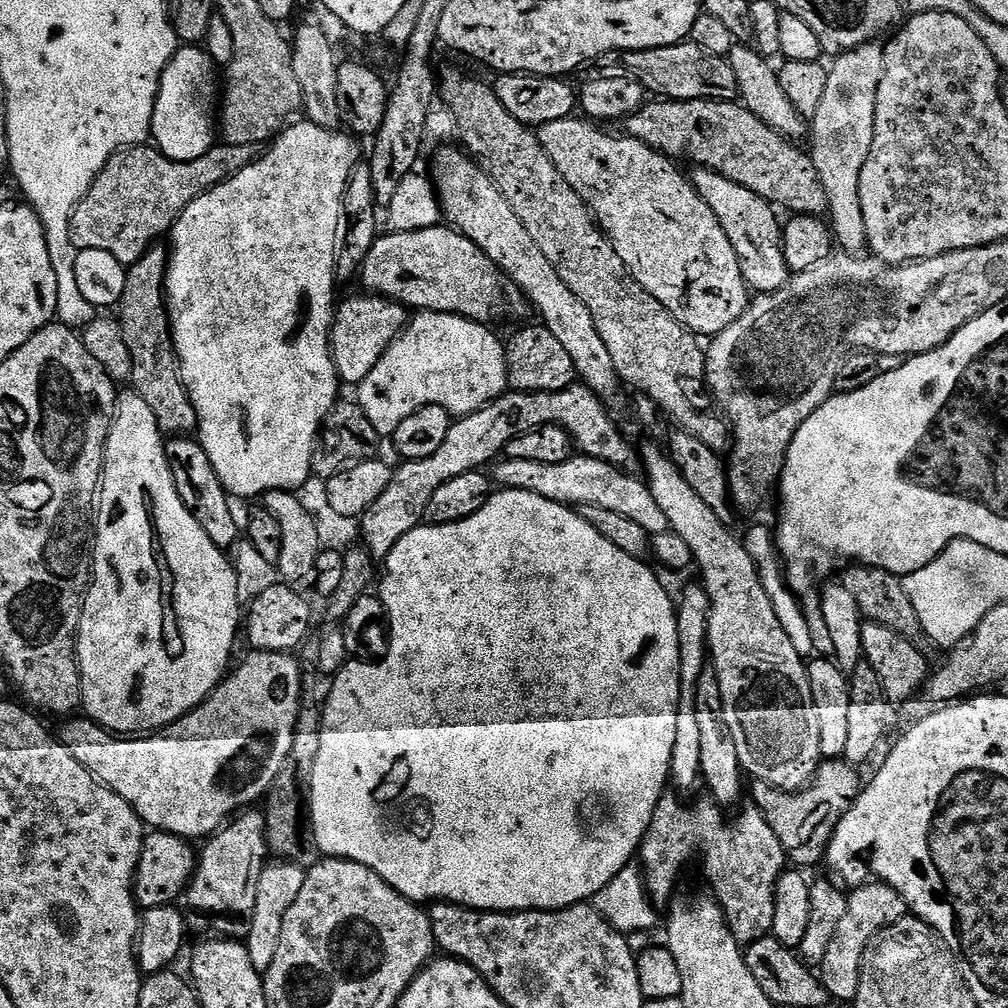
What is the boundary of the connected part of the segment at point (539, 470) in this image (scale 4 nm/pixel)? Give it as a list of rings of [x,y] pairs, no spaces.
[[[573,454],[566,462],[529,462],[526,458],[504,458],[496,466],[490,476],[501,489],[526,490],[569,506],[602,506],[602,510],[611,510],[638,522],[638,526],[652,536],[669,531],[666,514],[658,510],[658,502],[654,502],[654,494],[650,494],[647,483],[639,475],[628,476],[632,474],[598,458],[583,454]]]

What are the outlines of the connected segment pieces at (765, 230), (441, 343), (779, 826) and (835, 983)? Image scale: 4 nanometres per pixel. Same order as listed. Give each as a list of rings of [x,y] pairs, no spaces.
[[[693,167],[690,172],[692,185],[696,193],[714,210],[726,238],[730,238],[730,246],[740,259],[742,278],[753,293],[763,294],[778,290],[790,279],[790,273],[784,257],[784,237],[782,220],[779,220],[777,209],[762,199],[754,190],[746,190],[746,186],[738,186],[738,182],[730,182],[722,174],[709,168]]]
[[[420,312],[413,315],[404,331],[388,347],[386,354],[382,354],[374,370],[370,370],[370,374],[366,374],[364,381],[358,385],[358,403],[366,418],[370,418],[374,430],[378,430],[382,438],[391,438],[398,426],[410,418],[410,414],[426,406],[445,408],[452,418],[469,416],[471,412],[484,408],[509,391],[505,341],[500,341],[488,331],[492,330],[487,324],[445,312]]]
[[[841,758],[824,760],[811,780],[798,792],[782,792],[761,780],[751,781],[751,803],[763,814],[766,822],[770,822],[770,830],[778,834],[778,842],[782,842],[785,857],[791,863],[792,860],[796,863],[793,865],[816,864],[825,859],[838,822],[842,822],[844,815],[852,809],[852,803],[861,794],[862,779],[856,772],[859,771]]]
[[[869,882],[853,887],[848,892],[846,914],[842,922],[838,922],[838,930],[834,930],[834,938],[826,949],[826,956],[818,965],[822,986],[826,986],[828,995],[833,1001],[855,1001],[862,970],[862,954],[866,954],[866,946],[887,924],[896,924],[907,915],[909,915],[907,902],[902,898],[902,894],[898,894],[898,890],[894,890],[889,884]]]

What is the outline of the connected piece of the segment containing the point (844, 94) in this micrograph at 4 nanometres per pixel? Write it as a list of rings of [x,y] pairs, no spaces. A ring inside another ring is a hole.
[[[873,42],[839,53],[828,68],[826,90],[822,103],[810,117],[812,148],[810,155],[814,170],[822,182],[828,203],[827,219],[835,243],[845,253],[860,254],[868,248],[866,218],[862,218],[862,166],[870,158],[870,146],[874,146],[874,114],[878,102],[878,86],[882,82],[884,49]]]

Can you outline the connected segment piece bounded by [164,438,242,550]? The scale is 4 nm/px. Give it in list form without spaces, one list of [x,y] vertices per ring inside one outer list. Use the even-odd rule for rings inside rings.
[[[172,438],[164,448],[164,456],[168,459],[170,483],[190,514],[202,526],[206,539],[213,546],[221,549],[231,549],[237,540],[241,539],[242,528],[236,525],[236,516],[232,513],[233,501],[227,490],[222,486],[218,474],[214,474],[214,466],[210,466],[210,458],[206,450],[192,438]],[[232,503],[232,504],[231,504]]]

